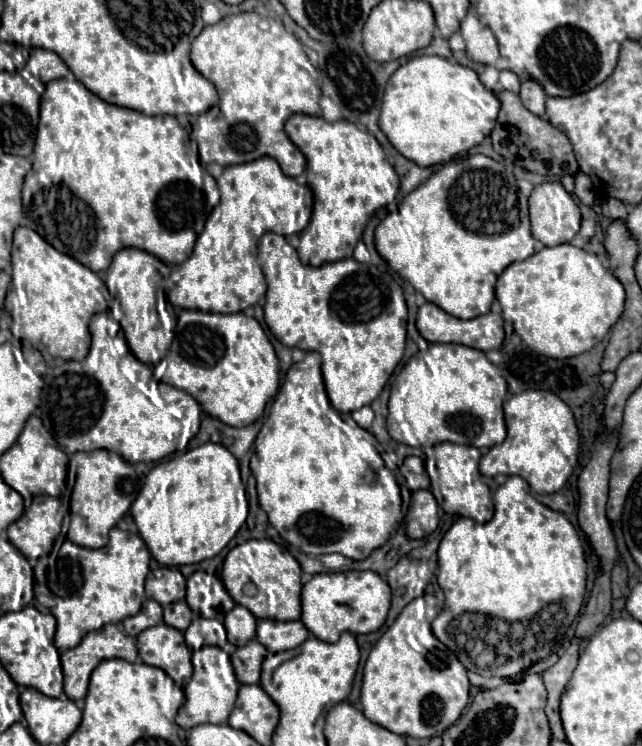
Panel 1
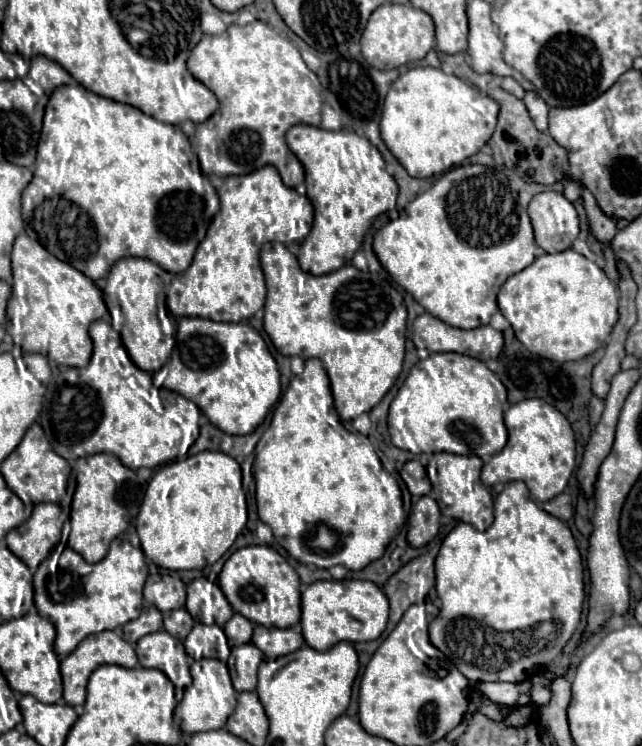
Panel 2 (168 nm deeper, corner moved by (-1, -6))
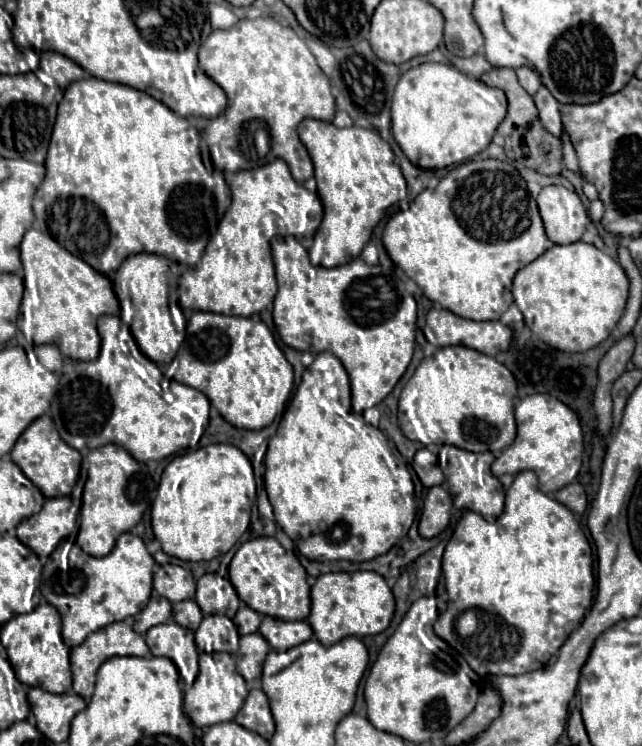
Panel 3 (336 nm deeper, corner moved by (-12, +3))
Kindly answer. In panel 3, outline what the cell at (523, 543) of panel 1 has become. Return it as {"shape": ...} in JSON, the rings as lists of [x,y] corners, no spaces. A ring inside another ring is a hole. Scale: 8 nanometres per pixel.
{"shape":[[[520,471],[514,477],[514,483],[505,493],[504,513],[494,523],[484,521],[484,517],[472,511],[462,515],[442,557],[448,607],[454,611],[454,617],[440,617],[434,631],[454,647],[478,675],[522,675],[542,669],[548,659],[558,653],[566,637],[582,623],[584,613],[592,605],[595,576],[590,543],[575,518],[566,505],[550,499],[538,489],[538,479],[532,471]],[[466,609],[476,611],[478,629],[472,637],[462,639],[454,623]]]}

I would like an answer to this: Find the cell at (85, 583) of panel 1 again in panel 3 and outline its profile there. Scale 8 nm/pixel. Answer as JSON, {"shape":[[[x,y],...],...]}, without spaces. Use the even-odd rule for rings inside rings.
{"shape":[[[122,533],[114,545],[114,549],[106,557],[92,557],[86,555],[80,547],[74,545],[68,557],[48,557],[44,571],[42,571],[42,585],[40,591],[50,605],[54,605],[62,617],[62,639],[68,647],[80,645],[92,631],[98,631],[110,623],[122,621],[130,615],[136,615],[148,605],[152,593],[152,567],[154,559],[146,551],[144,541],[134,533]]]}

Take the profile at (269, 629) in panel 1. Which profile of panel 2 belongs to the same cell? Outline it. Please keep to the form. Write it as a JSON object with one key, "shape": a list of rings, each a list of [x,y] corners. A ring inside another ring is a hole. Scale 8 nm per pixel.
{"shape":[[[255,626],[251,642],[271,660],[291,654],[293,650],[299,650],[305,644],[299,628],[281,630],[281,628],[265,628],[265,626]]]}

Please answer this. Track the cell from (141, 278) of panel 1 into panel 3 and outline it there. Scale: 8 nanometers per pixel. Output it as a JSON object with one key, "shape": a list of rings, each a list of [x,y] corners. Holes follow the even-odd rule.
{"shape":[[[138,253],[122,261],[113,280],[122,322],[129,325],[140,351],[156,365],[168,365],[186,337],[187,321],[177,297],[177,280],[185,268],[160,255]]]}

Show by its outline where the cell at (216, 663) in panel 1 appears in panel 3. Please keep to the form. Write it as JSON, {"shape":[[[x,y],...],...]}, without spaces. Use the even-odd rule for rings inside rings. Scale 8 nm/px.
{"shape":[[[200,653],[200,673],[194,685],[184,693],[184,713],[196,727],[208,727],[232,721],[248,695],[246,681],[238,675],[236,663],[228,653]]]}

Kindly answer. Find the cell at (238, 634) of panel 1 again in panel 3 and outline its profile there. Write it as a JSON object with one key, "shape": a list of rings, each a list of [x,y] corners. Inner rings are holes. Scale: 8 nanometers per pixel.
{"shape":[[[242,605],[232,621],[236,623],[240,635],[250,635],[250,633],[256,633],[256,631],[258,631],[262,617],[260,617],[260,613],[256,613],[254,609],[248,609],[246,605]]]}

